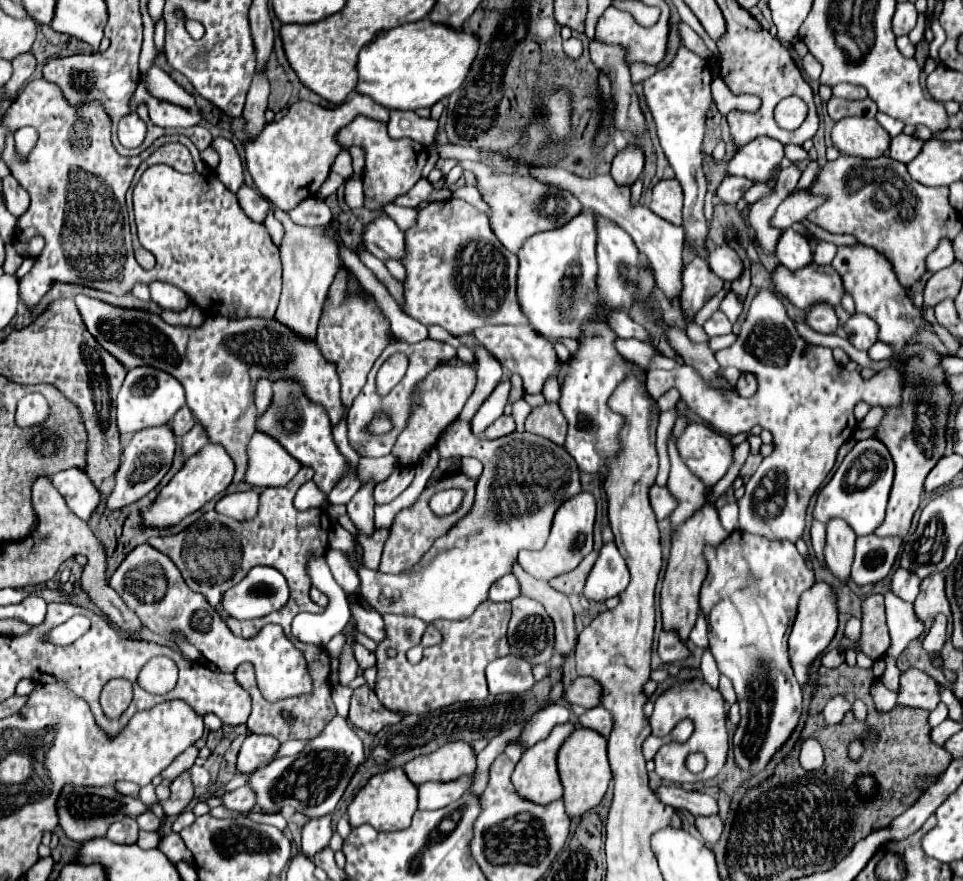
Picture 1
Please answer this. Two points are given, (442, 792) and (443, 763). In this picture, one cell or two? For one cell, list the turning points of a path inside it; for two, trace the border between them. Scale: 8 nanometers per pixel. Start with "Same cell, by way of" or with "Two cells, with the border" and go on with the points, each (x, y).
Two cells, with the border (417, 786), (420, 786), (422, 783), (427, 783), (430, 781), (450, 782), (454, 779), (457, 779), (458, 777), (474, 774), (476, 771)

